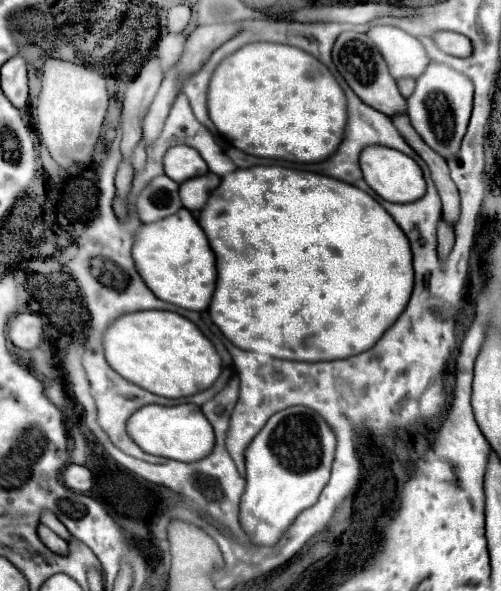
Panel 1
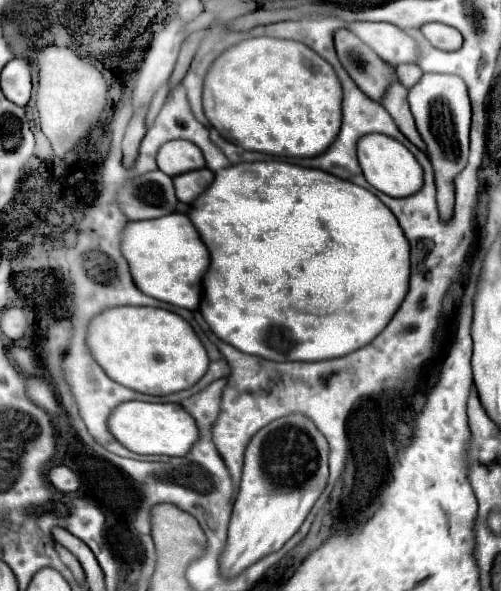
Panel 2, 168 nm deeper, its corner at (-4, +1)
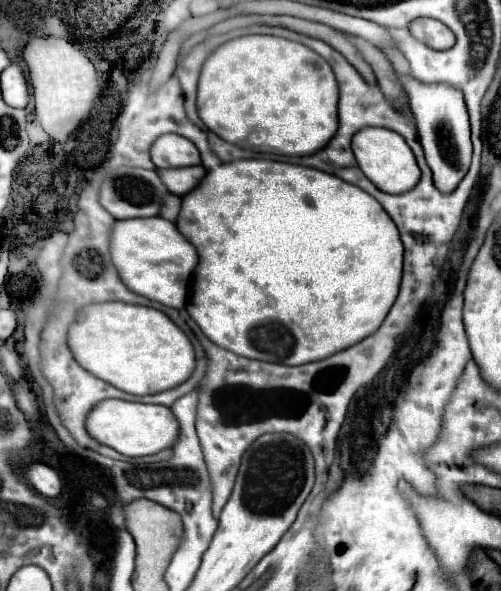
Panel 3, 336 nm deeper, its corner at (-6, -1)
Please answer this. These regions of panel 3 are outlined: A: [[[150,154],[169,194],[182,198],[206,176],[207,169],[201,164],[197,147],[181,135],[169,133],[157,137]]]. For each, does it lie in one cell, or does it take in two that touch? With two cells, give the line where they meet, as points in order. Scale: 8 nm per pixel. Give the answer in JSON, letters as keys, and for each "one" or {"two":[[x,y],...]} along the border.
{"A":{"two":[[201,164],[179,167],[157,169]]}}

